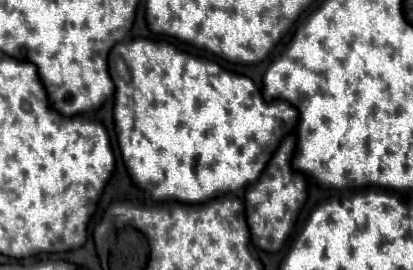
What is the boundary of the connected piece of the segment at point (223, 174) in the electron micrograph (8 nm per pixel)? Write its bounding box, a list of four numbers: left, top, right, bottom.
[108,38,298,204]

